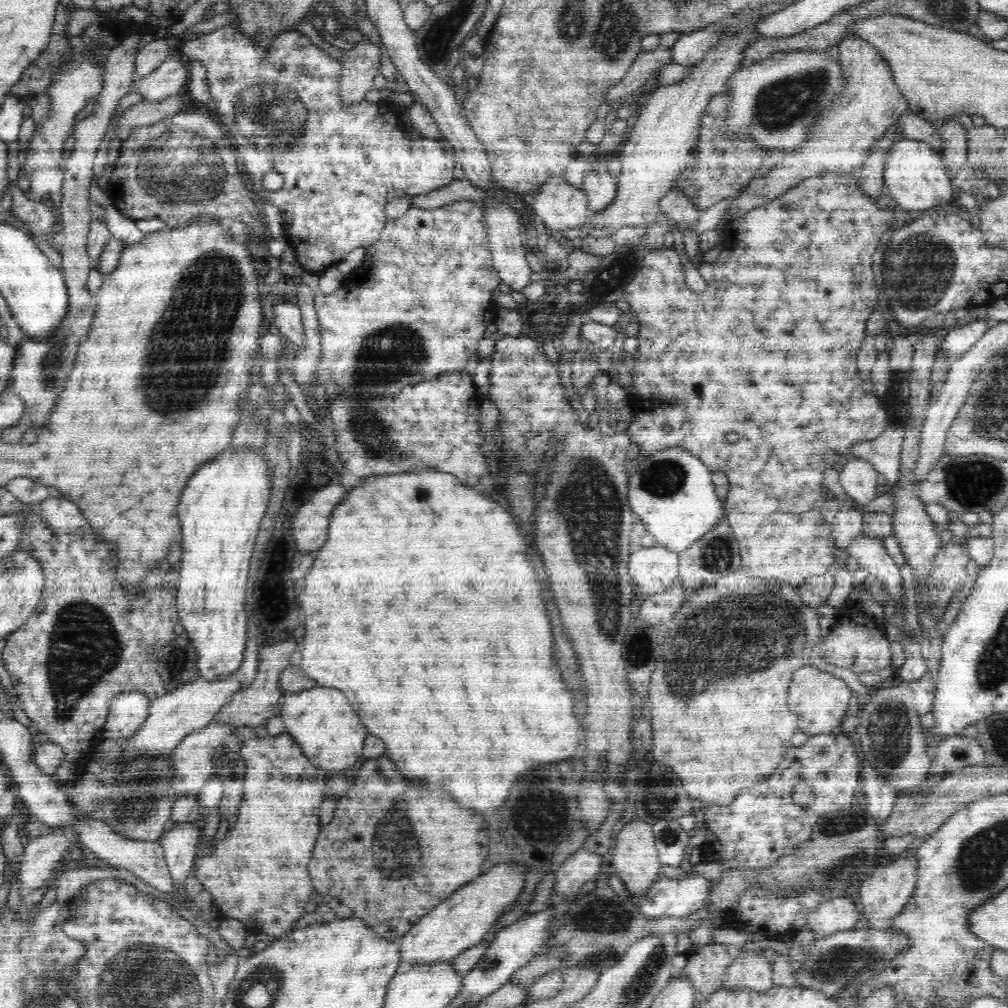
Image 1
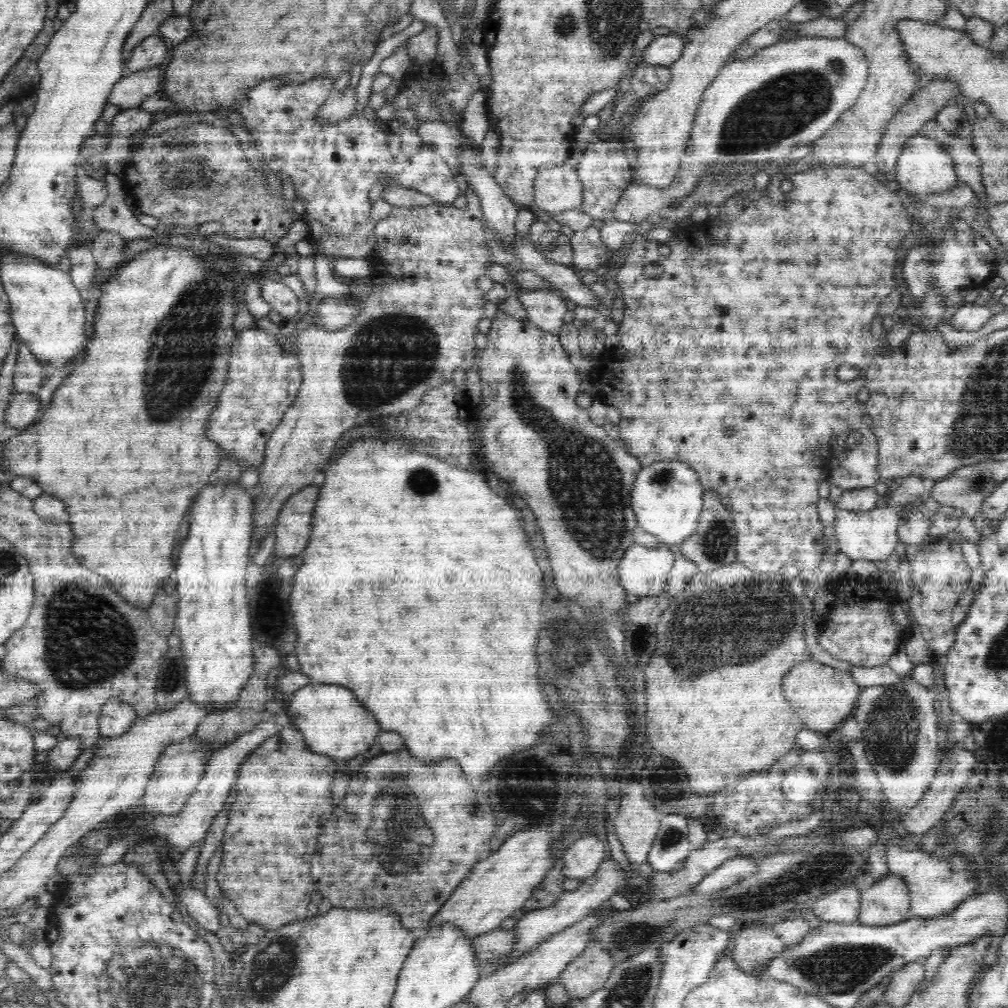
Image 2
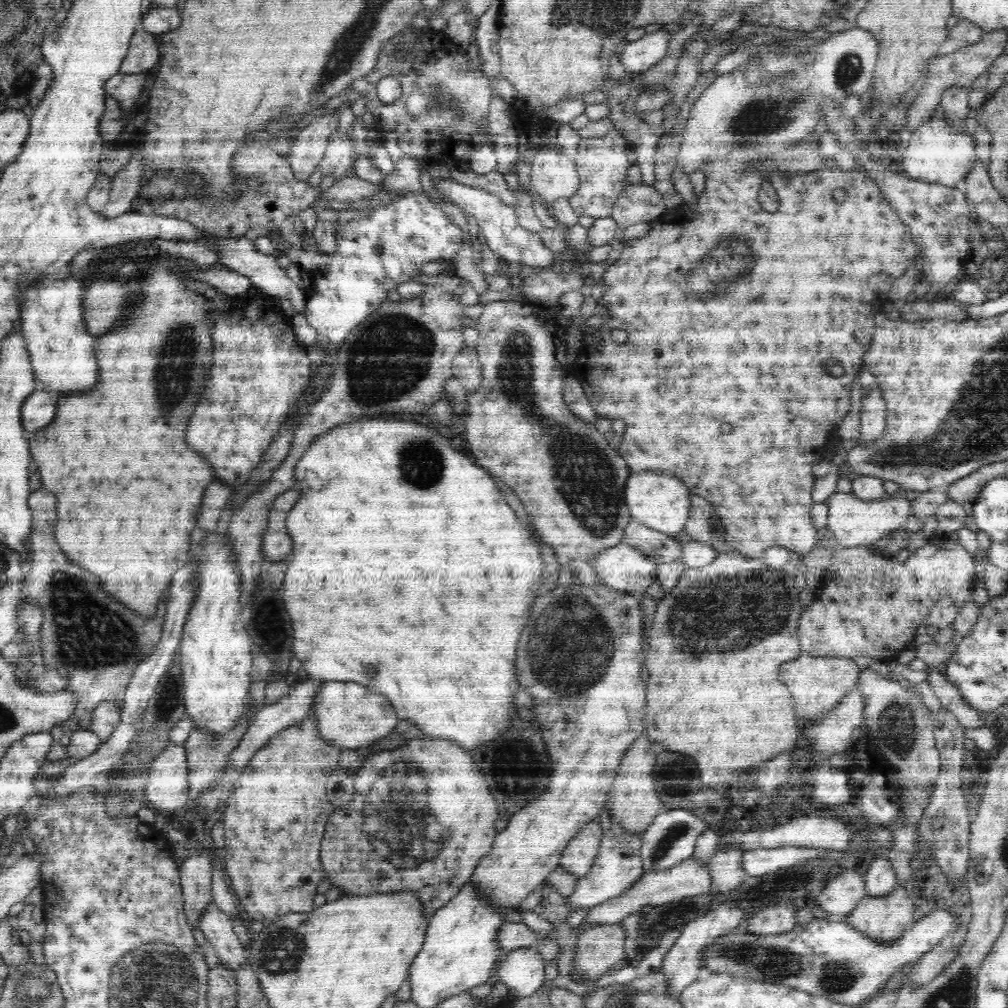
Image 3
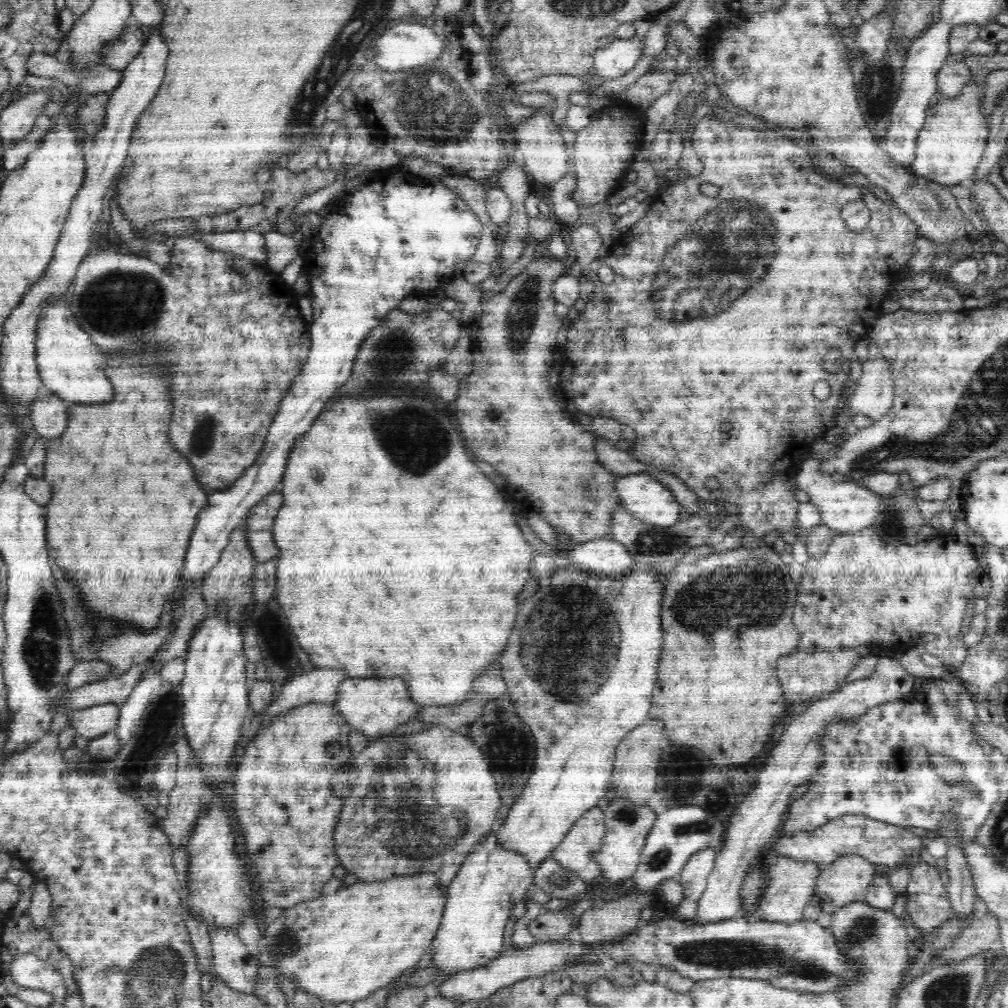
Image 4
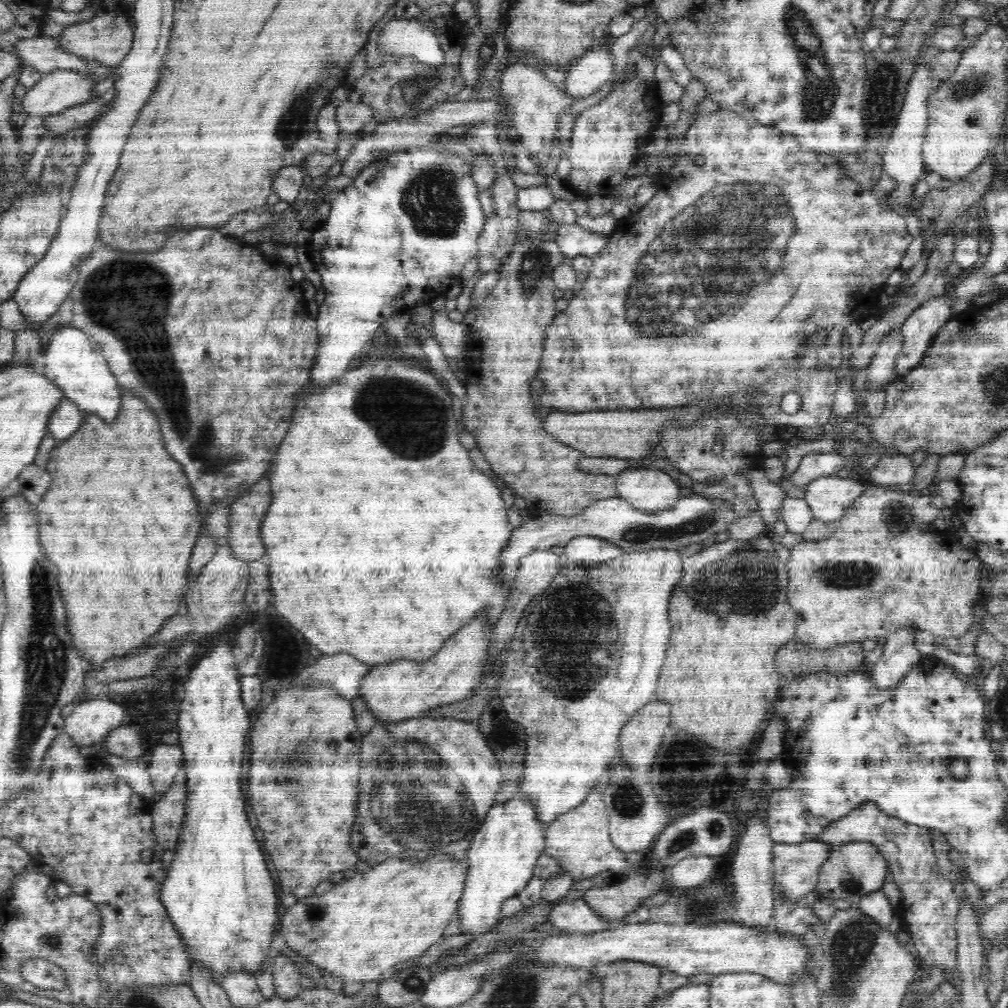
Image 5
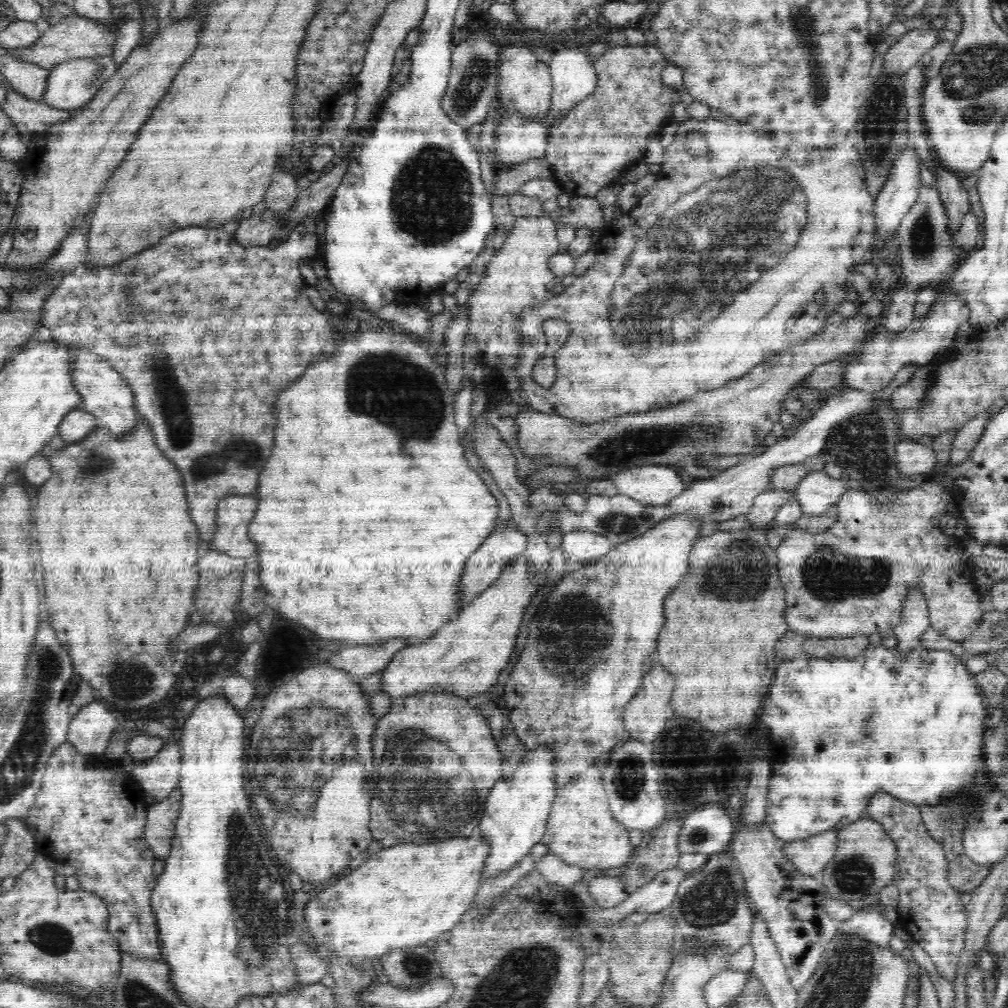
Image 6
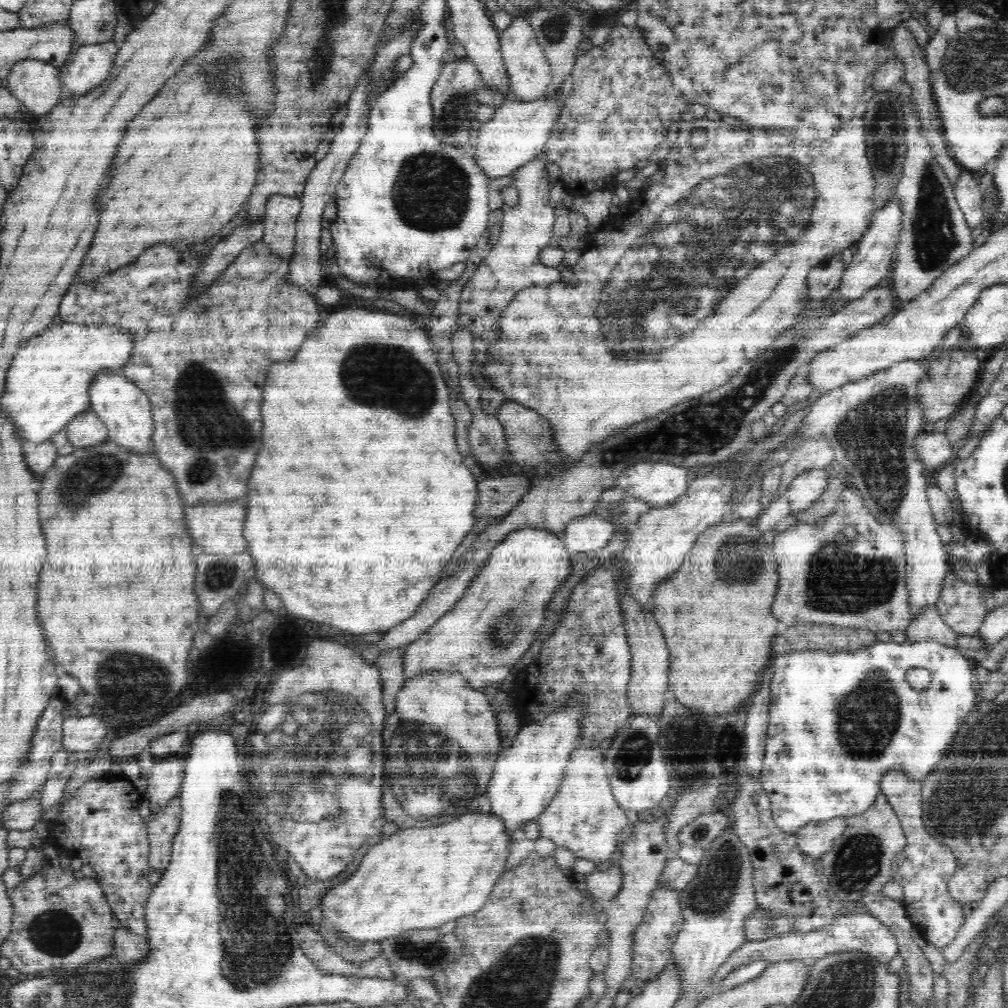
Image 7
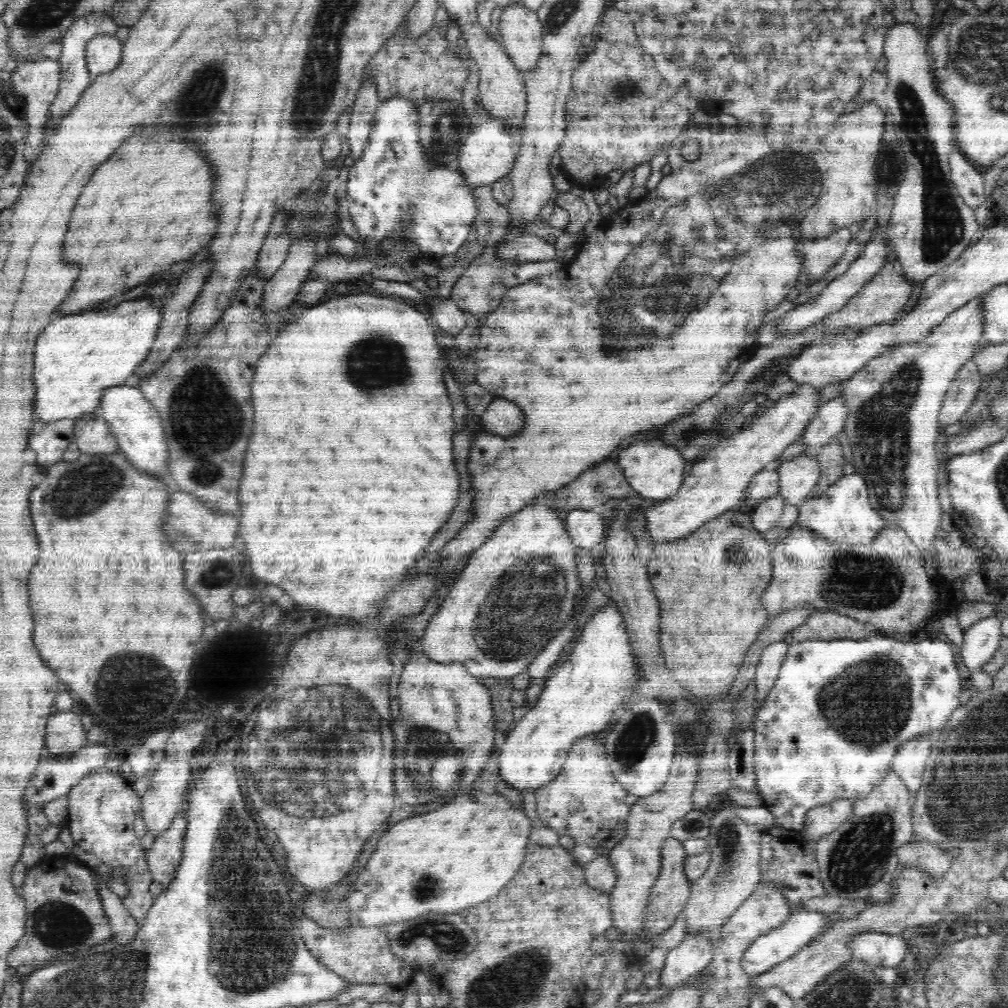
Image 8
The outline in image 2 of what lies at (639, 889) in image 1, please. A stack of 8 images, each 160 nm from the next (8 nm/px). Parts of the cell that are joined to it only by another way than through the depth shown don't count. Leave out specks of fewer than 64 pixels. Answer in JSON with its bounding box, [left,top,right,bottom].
[613,774,662,864]

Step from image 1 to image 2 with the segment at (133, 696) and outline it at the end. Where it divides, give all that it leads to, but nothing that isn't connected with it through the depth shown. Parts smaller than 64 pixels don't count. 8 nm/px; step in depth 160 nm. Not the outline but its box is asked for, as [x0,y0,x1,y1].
[99,699,138,739]

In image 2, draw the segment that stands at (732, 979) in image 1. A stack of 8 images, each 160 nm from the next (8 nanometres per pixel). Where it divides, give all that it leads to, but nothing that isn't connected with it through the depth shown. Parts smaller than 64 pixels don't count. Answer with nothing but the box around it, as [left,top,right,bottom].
[728,923,786,979]

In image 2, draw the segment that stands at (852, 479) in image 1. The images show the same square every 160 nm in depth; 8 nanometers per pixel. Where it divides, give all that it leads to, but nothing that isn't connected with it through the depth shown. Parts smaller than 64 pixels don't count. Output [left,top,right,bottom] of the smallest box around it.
[827,428,882,491]

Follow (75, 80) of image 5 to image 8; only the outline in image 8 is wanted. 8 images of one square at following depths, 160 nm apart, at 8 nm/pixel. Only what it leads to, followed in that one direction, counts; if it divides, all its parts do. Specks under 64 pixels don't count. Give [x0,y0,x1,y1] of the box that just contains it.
[85,34,122,81]

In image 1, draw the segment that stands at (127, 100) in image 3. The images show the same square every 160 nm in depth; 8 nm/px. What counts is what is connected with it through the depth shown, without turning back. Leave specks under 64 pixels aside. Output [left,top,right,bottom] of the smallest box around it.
[133,53,189,101]

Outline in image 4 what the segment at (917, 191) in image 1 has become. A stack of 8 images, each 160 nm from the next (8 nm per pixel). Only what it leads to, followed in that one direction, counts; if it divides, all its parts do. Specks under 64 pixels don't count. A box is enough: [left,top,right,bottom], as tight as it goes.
[911,76,989,187]

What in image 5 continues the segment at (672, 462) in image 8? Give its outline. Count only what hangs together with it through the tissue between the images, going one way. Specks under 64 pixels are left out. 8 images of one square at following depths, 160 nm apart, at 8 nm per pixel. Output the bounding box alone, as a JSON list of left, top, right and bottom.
[616,468,680,514]

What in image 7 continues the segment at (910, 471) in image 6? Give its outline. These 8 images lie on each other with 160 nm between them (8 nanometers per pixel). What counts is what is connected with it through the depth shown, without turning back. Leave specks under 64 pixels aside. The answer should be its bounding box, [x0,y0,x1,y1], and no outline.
[915,431,957,469]

